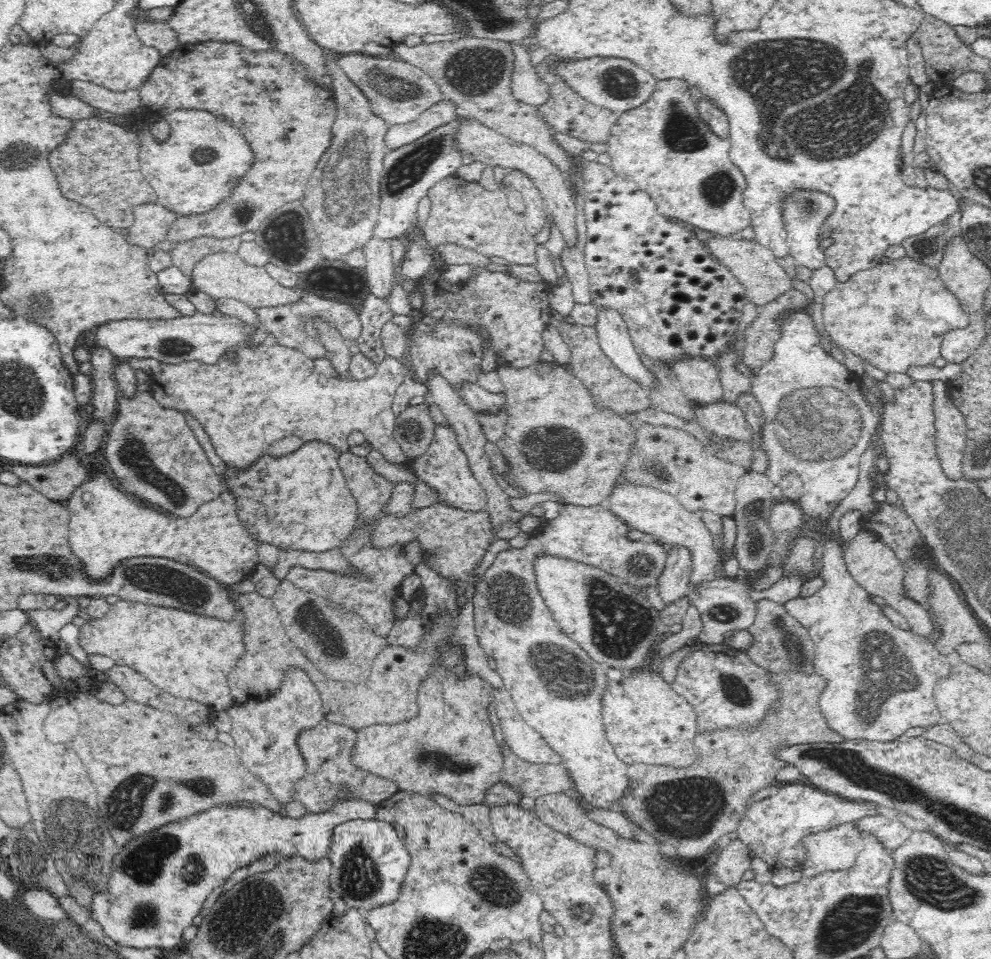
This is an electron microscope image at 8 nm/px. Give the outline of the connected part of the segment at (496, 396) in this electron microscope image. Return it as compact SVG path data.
M462 382L458 393L475 413L484 412L497 415L505 406L506 396L504 392L488 392L477 382Z

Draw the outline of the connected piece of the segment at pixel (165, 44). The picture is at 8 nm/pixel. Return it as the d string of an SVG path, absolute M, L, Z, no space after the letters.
M138 20L135 27L140 41L146 46L158 49L160 58L174 53L183 46L179 44L177 32L166 22Z

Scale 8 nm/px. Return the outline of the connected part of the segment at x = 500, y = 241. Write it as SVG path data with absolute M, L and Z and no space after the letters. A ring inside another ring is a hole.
M449 175L440 180L427 193L430 200L430 212L424 226L424 237L432 246L453 242L465 249L471 249L487 257L502 257L510 265L536 265L536 246L541 242L536 242L534 236L526 231L524 216L512 218L512 209L508 206L507 196L501 188L494 191L484 189L477 182L470 182L459 176Z

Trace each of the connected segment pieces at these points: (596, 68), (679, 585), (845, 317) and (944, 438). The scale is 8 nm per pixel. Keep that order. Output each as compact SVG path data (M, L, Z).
M623 58L562 59L553 66L553 72L562 76L562 81L585 100L618 114L648 101L654 93L657 82L650 72Z
M685 546L668 547L666 564L662 569L662 576L655 585L666 604L680 600L689 593L691 586L692 556Z
M908 255L879 262L865 272L855 272L849 282L838 283L824 296L822 316L828 338L833 344L848 355L859 356L886 373L906 372L910 366L932 364L939 357L937 349L942 336L968 324L968 315L962 310L958 297L940 279L938 269L916 262Z
M930 381L934 395L936 446L942 471L950 480L963 478L962 458L967 441L967 427L964 416L952 403L949 384L944 381Z

